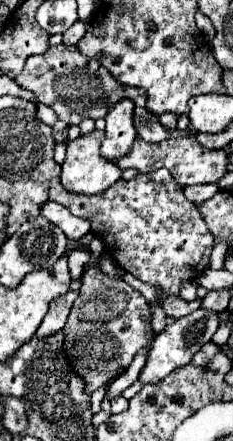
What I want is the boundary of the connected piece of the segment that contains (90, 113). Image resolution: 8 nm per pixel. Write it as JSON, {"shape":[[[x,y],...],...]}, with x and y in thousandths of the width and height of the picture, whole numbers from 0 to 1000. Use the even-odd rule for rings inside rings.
{"shape":[[[249,102],[215,107],[180,125],[146,125],[112,138],[103,161],[69,175],[69,188],[94,193],[103,202],[137,206],[172,234],[206,238],[232,247],[249,270],[266,270],[292,283],[335,283],[352,270],[429,270],[455,265],[464,247],[481,247],[506,229],[524,224],[567,224],[584,247],[575,247],[575,283],[592,306],[618,320],[644,324],[687,324],[730,311],[798,311],[833,306],[815,293],[712,293],[661,256],[627,247],[627,206],[592,197],[541,197],[506,188],[455,152],[438,152],[421,138],[361,129],[326,107],[292,102]]]}

